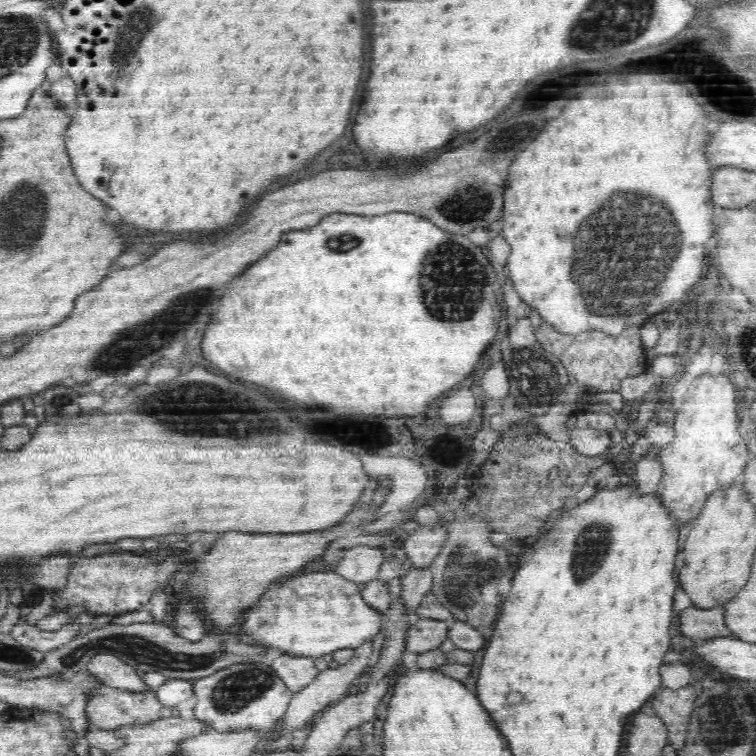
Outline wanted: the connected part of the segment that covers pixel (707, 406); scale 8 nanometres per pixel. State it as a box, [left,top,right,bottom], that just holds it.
[657,372,750,520]

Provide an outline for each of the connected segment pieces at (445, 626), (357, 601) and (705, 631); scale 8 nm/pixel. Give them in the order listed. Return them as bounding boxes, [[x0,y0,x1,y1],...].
[[406,614,451,654],[239,570,385,656],[679,603,734,637]]

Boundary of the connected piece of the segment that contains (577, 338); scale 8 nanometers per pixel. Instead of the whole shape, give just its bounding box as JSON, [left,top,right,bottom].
[535,319,649,391]

